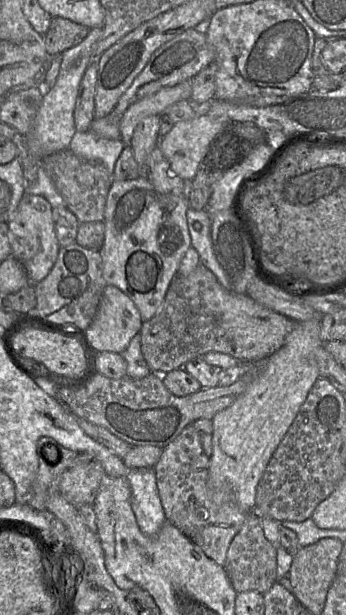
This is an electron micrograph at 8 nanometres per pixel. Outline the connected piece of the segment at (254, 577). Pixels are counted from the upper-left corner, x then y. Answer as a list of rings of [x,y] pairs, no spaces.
[[[256,513],[247,514],[243,526],[231,541],[224,569],[236,593],[257,591],[264,594],[277,581],[277,548],[265,537],[261,518]]]

